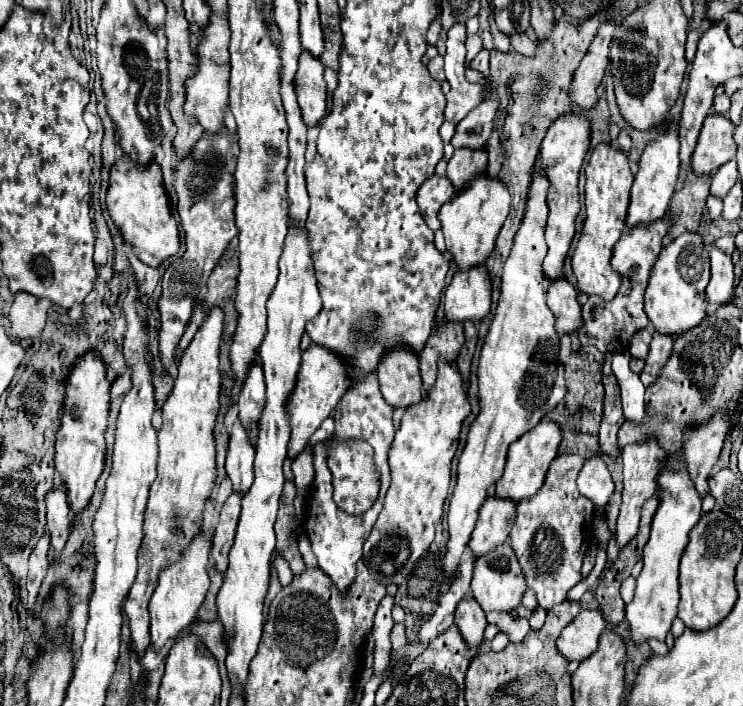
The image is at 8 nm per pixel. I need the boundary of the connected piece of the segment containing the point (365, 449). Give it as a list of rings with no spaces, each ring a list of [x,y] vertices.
[[[348,440],[332,444],[330,450],[332,452],[328,452],[328,468],[334,476],[334,500],[338,508],[348,514],[366,512],[374,504],[380,488],[378,472],[372,466],[372,448],[362,440]]]

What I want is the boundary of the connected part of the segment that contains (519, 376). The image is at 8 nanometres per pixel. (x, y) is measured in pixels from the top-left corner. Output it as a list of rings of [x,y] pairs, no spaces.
[[[536,170],[528,188],[524,220],[514,236],[514,246],[504,264],[498,308],[482,346],[478,364],[480,414],[470,426],[468,440],[458,462],[458,484],[454,488],[448,512],[450,542],[442,560],[446,572],[442,582],[448,582],[458,572],[460,556],[478,518],[478,508],[488,498],[488,490],[504,472],[508,446],[530,432],[560,404],[566,394],[564,366],[558,358],[560,336],[554,330],[554,316],[546,306],[546,278],[542,272],[542,260],[548,250],[544,240],[544,224],[548,216],[546,188],[548,180]]]

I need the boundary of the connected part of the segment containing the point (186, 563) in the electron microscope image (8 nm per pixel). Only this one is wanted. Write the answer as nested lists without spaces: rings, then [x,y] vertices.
[[[200,532],[196,536],[196,540],[186,548],[182,560],[172,564],[170,568],[162,570],[158,588],[154,590],[150,604],[148,604],[154,650],[164,648],[166,642],[176,638],[176,634],[180,634],[184,628],[188,628],[194,622],[196,612],[202,606],[206,592],[210,588],[210,578],[208,578],[208,570],[206,570],[208,562],[210,562],[210,540]]]

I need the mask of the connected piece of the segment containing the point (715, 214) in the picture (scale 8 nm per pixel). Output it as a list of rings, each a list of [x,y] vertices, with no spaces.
[[[708,196],[706,208],[708,208],[708,216],[712,220],[716,220],[716,218],[720,218],[720,212],[722,212],[722,200],[716,198],[716,196]]]

